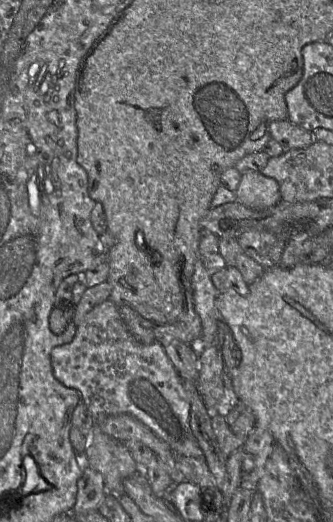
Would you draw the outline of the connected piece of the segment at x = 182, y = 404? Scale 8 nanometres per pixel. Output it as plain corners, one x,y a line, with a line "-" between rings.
111,299
83,317
70,343
52,349
51,364
56,379
80,393
99,426
107,416
128,414
166,441
177,456
204,458
190,428
190,403
181,375
159,342
145,344
130,333

